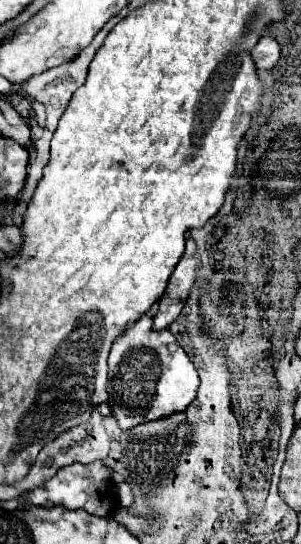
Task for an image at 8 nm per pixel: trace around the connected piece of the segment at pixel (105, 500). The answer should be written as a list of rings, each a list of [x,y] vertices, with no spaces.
[[[91,462],[91,464],[71,464],[61,468],[53,478],[49,478],[43,486],[33,488],[25,494],[23,504],[25,506],[63,506],[67,510],[85,510],[93,516],[111,516],[111,510],[117,506],[117,500],[109,486],[109,474],[111,470],[103,466],[103,462]]]

